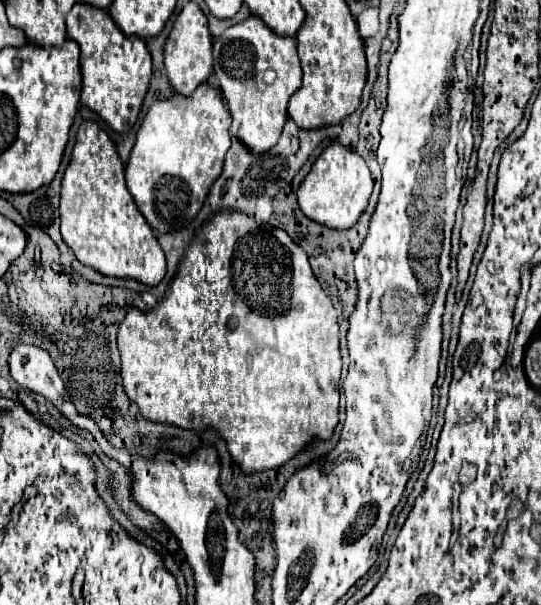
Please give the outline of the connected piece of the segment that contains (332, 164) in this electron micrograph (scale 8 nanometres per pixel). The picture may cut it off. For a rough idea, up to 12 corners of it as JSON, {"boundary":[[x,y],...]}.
{"boundary":[[333,142],[297,196],[309,220],[349,230],[373,178],[355,150]]}

